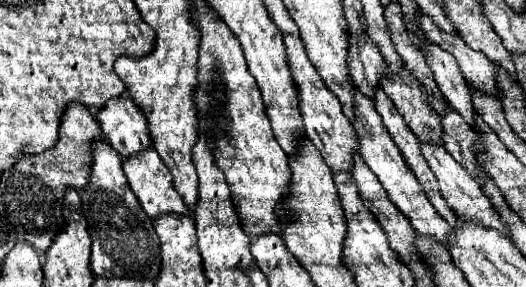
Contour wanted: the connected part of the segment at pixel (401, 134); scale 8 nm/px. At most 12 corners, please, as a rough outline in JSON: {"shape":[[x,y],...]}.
{"shape":[[376,90],[378,114],[408,168],[424,186],[436,212],[454,228],[438,180],[422,156],[420,140],[404,124],[384,90]]}

